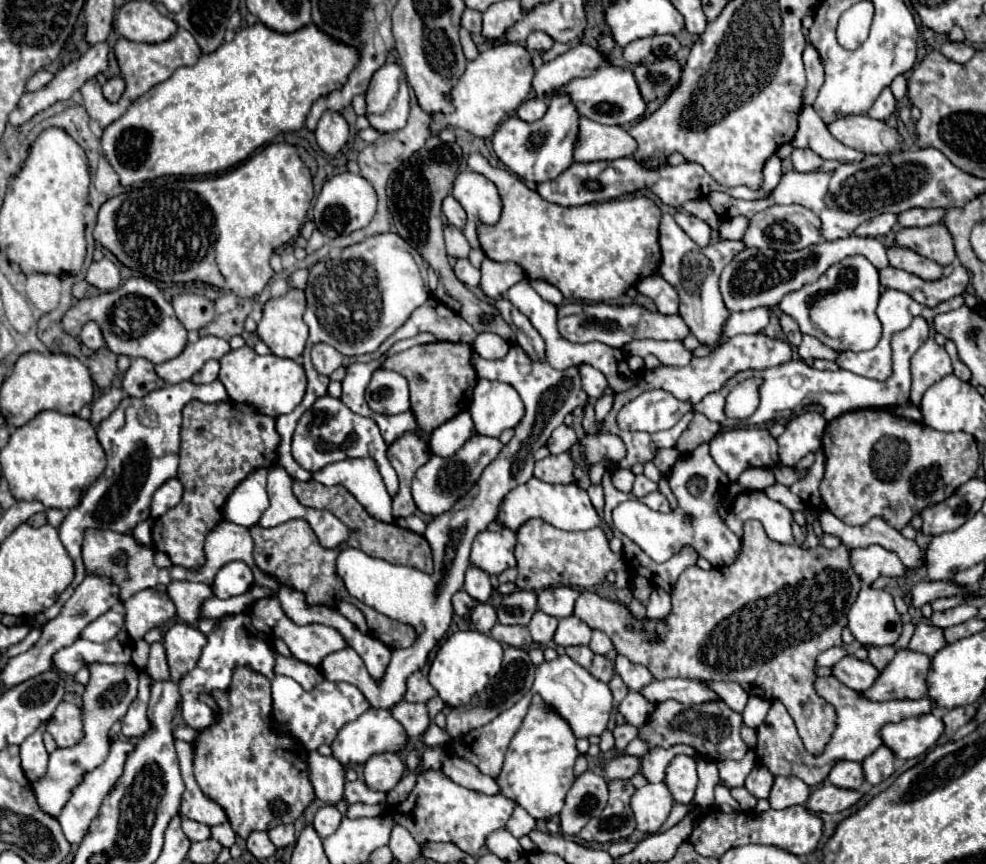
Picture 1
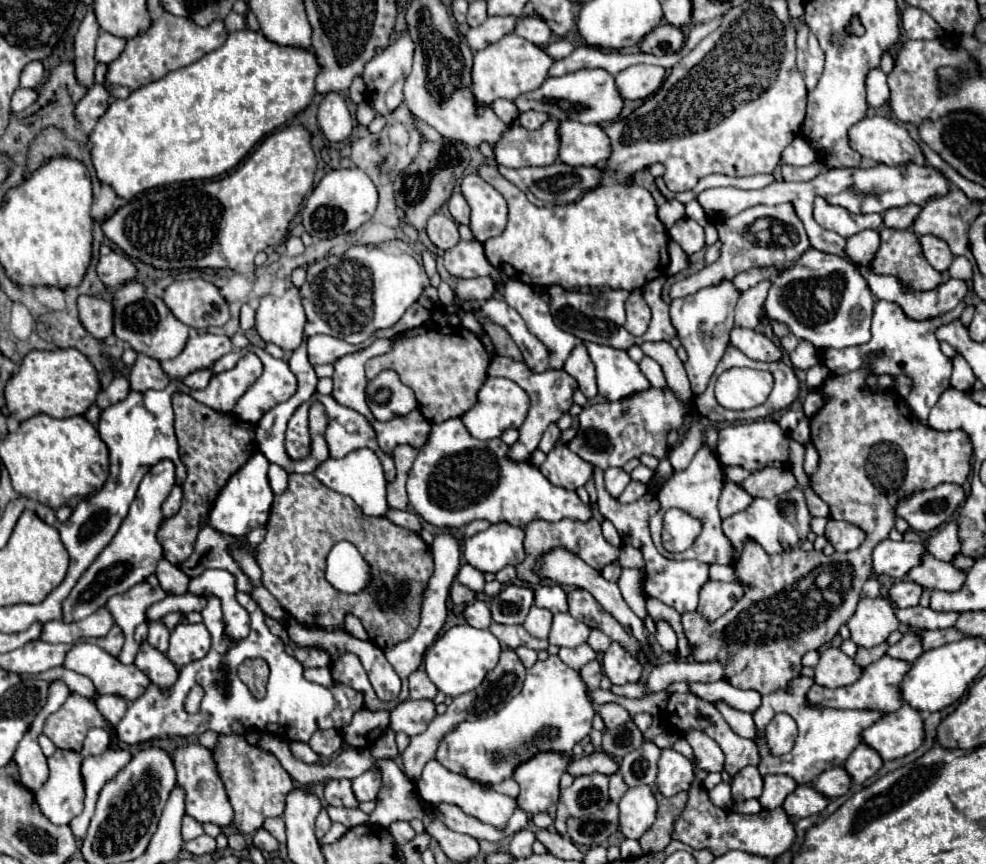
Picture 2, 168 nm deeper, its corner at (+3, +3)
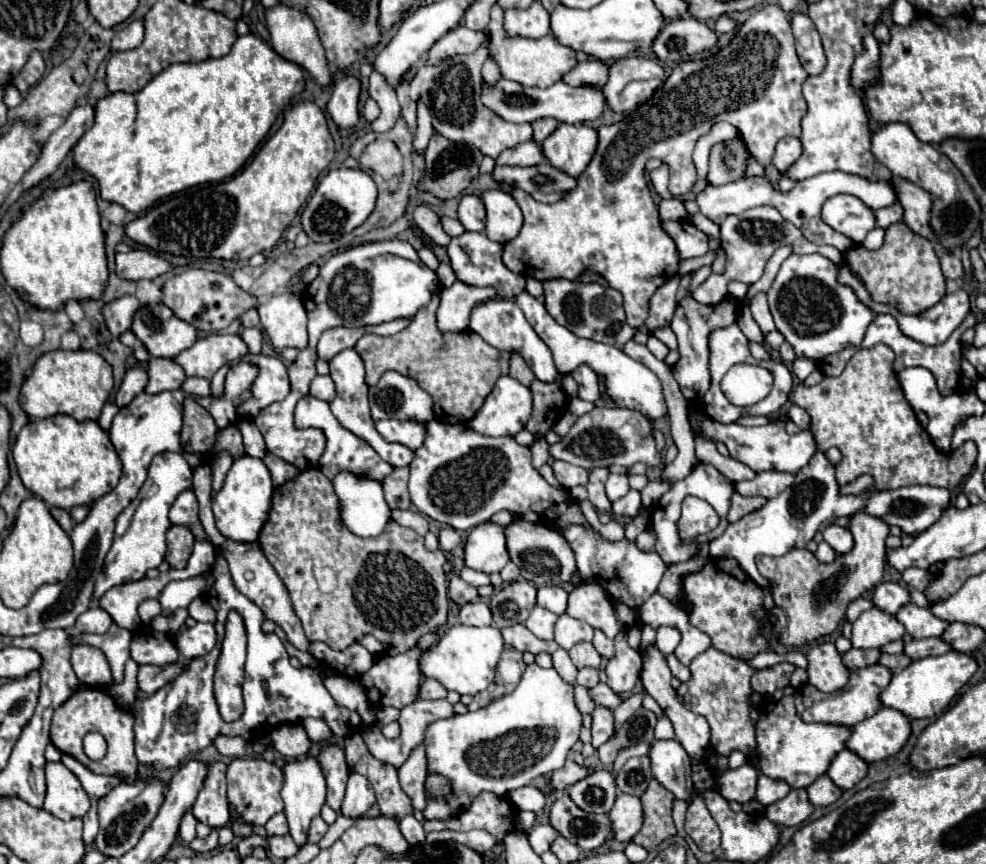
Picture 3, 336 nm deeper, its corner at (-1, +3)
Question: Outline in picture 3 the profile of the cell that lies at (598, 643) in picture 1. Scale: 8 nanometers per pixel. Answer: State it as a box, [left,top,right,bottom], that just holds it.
[592,631,614,659]

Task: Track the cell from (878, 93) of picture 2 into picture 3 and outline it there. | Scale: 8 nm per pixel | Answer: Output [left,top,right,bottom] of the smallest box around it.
[850,33,878,89]

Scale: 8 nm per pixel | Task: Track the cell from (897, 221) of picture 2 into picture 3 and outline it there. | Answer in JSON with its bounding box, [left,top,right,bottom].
[874,203,902,229]

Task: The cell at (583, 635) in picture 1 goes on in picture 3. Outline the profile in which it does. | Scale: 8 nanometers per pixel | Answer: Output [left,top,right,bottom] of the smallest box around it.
[556,615,594,649]

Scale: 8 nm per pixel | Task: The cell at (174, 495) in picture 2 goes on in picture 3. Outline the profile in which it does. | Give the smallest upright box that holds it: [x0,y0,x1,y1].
[170,489,210,541]

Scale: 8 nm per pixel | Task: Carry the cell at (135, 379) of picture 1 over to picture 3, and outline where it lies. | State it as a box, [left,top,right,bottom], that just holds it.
[146,359,186,395]

